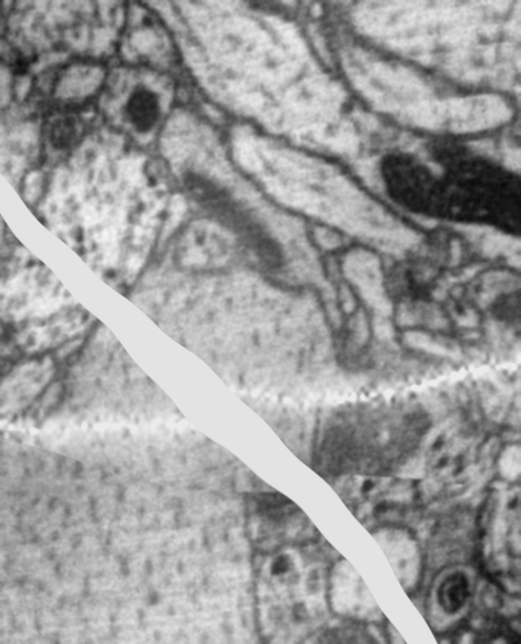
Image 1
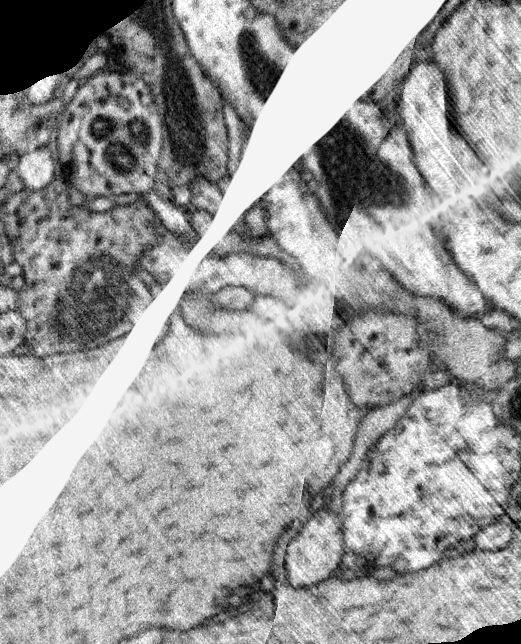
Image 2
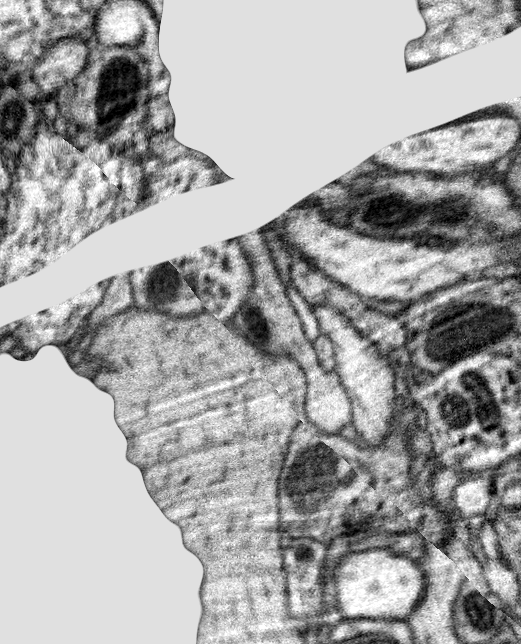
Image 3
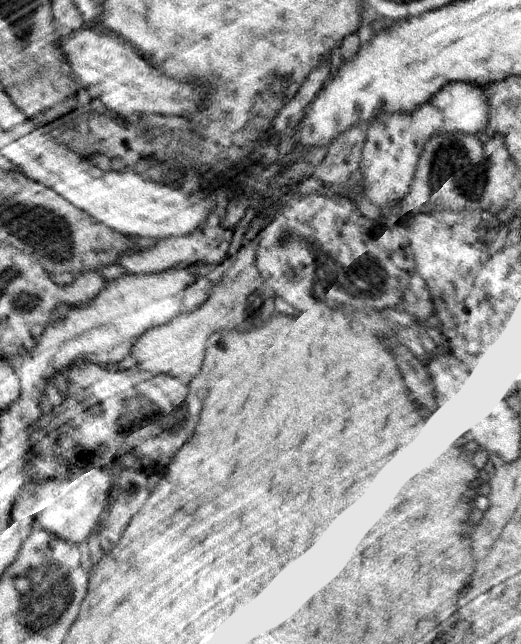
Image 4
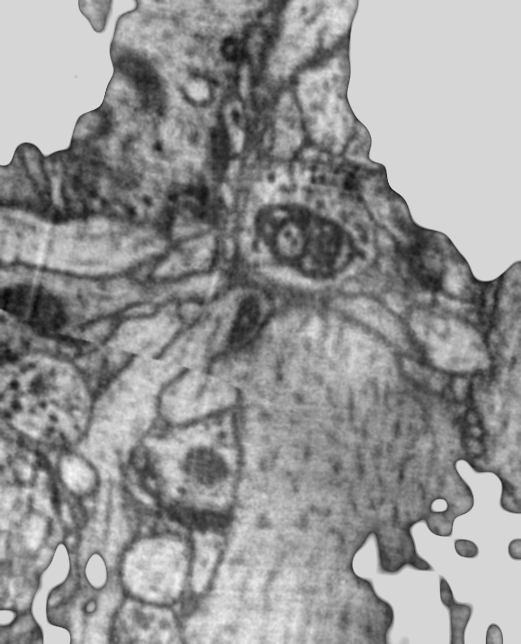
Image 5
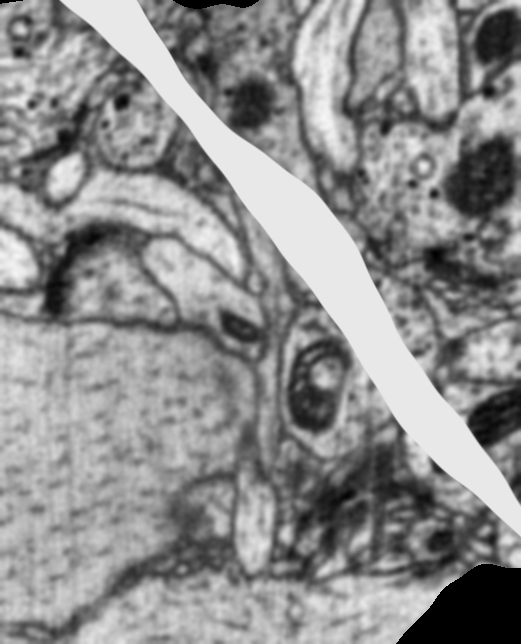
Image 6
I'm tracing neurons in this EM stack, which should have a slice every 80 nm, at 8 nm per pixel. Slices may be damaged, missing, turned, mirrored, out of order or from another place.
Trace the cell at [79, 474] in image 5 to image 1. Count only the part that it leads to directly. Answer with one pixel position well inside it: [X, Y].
[511, 460]

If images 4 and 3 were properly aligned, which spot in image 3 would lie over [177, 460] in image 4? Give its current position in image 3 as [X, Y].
[276, 511]

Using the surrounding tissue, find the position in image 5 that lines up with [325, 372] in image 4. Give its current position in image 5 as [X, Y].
[327, 373]

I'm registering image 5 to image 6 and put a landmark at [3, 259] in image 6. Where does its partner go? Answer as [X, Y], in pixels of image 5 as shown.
[162, 561]

